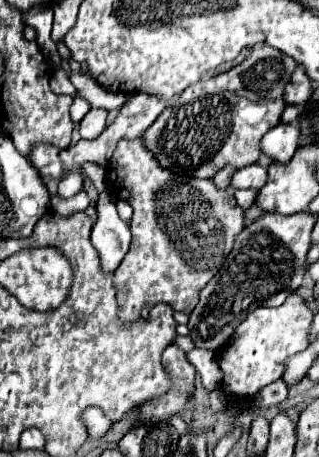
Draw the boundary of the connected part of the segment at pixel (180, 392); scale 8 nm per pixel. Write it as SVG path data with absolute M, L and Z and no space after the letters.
M173 342L162 353L161 362L171 377L171 387L165 395L145 401L137 407L139 421L151 423L157 419L171 419L187 409L187 401L195 391L195 367L189 363L187 353Z

